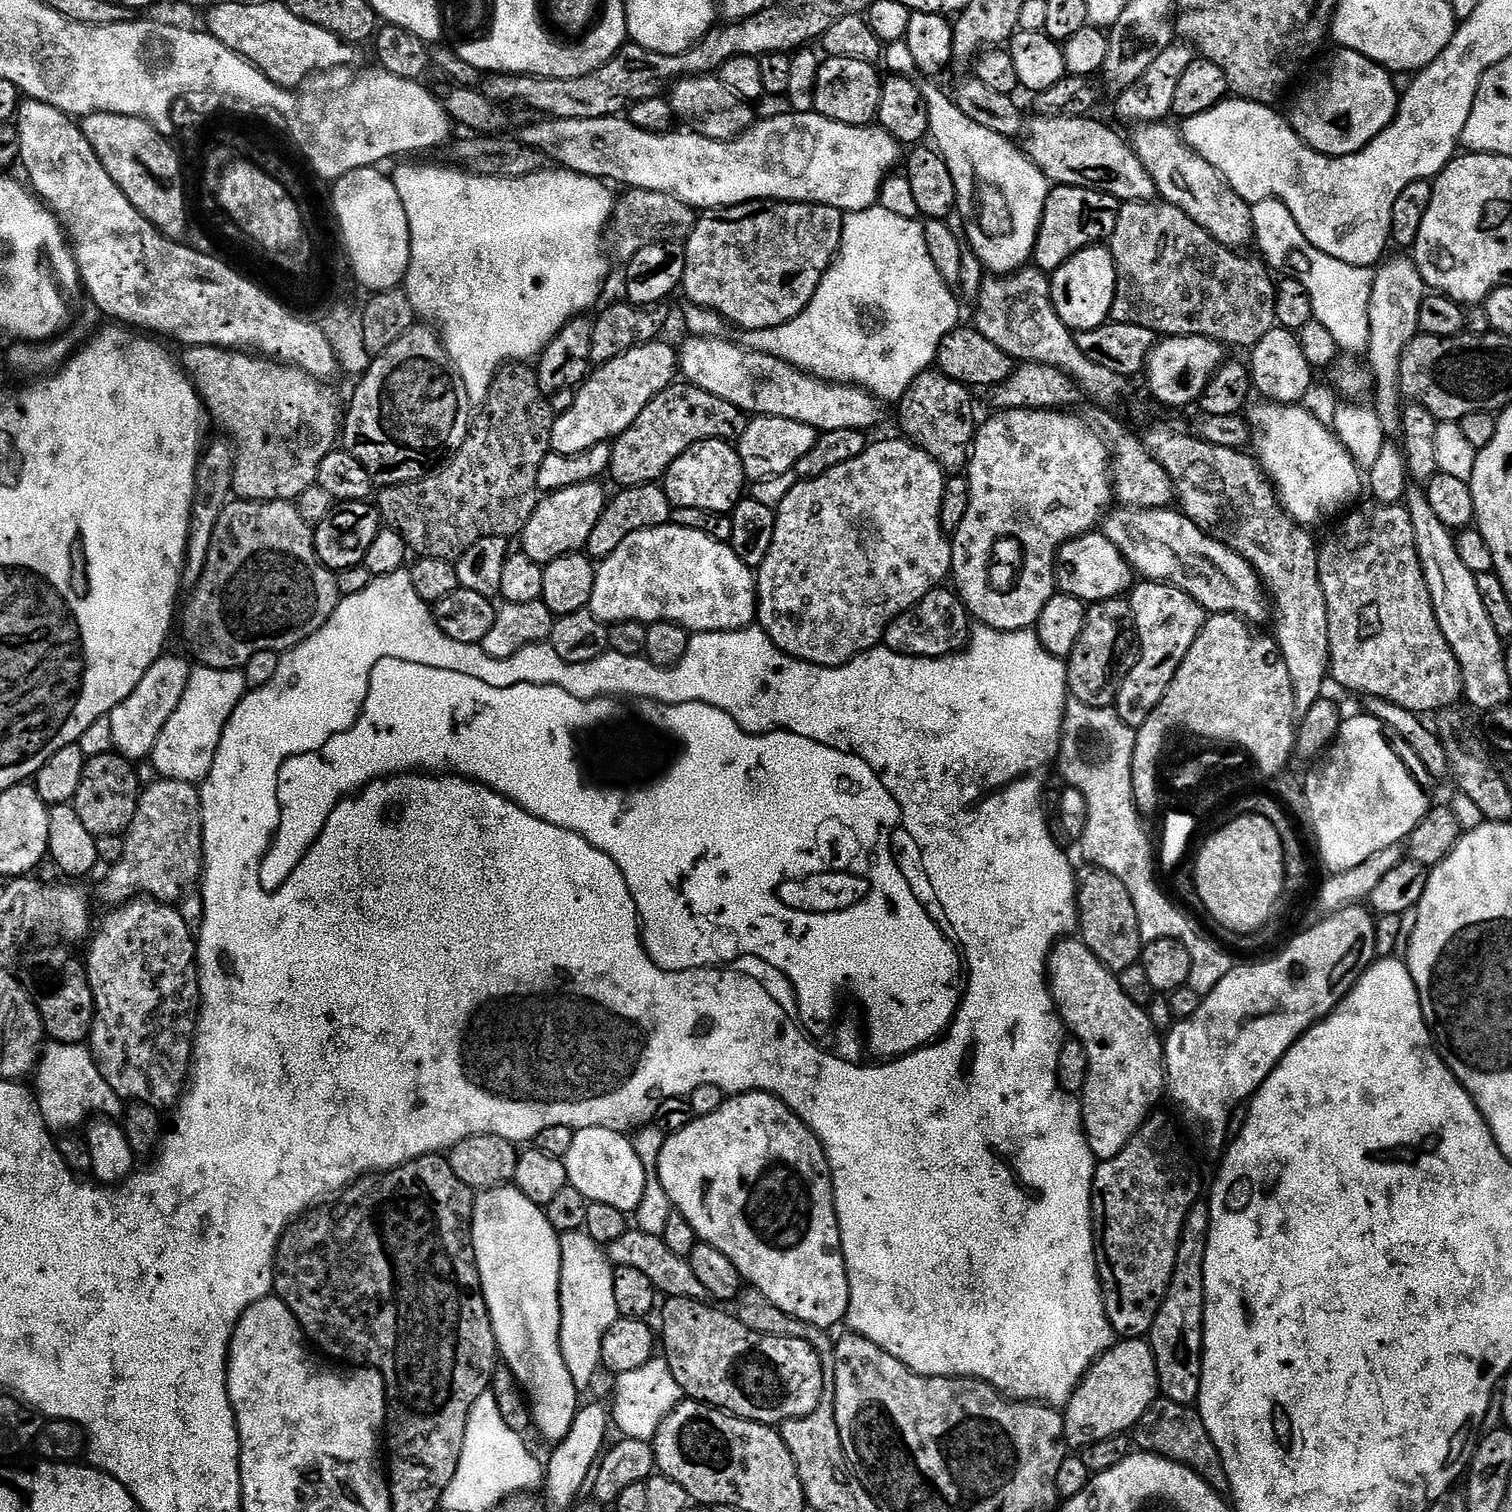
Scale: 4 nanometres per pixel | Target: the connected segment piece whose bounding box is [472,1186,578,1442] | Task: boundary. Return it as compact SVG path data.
M505 1186L502 1188L485 1188L476 1196L476 1205L472 1211L472 1249L476 1255L476 1269L480 1275L480 1290L484 1293L484 1301L488 1307L490 1314L490 1322L492 1324L504 1324L504 1344L498 1349L499 1355L508 1363L510 1371L516 1375L518 1383L524 1387L524 1392L528 1395L528 1404L532 1407L532 1420L536 1423L536 1428L551 1442L559 1442L566 1438L566 1434L570 1434L570 1426L574 1426L574 1418L578 1407L578 1390L574 1386L574 1378L570 1378L570 1370L566 1370L566 1362L562 1358L562 1350L560 1349L560 1238L554 1230L554 1226L550 1226L550 1222L546 1218L543 1207L534 1202L530 1202L530 1198L526 1198L526 1194L522 1194L514 1186Z

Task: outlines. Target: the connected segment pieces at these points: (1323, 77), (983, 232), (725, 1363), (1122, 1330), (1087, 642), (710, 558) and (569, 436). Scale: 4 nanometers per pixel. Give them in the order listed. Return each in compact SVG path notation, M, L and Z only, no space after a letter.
M1340 48L1336 50L1336 53L1325 62L1320 68L1320 73L1301 90L1296 96L1296 101L1292 104L1292 109L1286 112L1287 119L1290 121L1292 128L1302 137L1305 144L1309 148L1313 148L1315 152L1321 152L1327 156L1353 156L1358 150L1362 150L1371 142L1378 133L1384 131L1384 127L1396 117L1396 109L1398 107L1398 88L1396 92L1396 84L1394 81L1393 73L1387 68L1383 68L1382 65L1374 63L1370 58L1366 58L1362 54L1358 54L1354 50L1349 48Z
M936 82L920 84L922 98L926 102L928 111L928 136L940 157L946 162L950 170L950 178L954 178L956 212L963 221L963 235L966 237L966 242L989 273L1017 272L1033 259L1038 230L1050 191L1050 181L1044 175L1044 171L1029 158L1023 147L1016 145L1015 148L1012 145L1015 143L1009 137L994 134L994 130L986 130L986 126L978 126L974 118L966 118L966 114L958 110L955 99L949 93L947 96L934 83Z
M669 1296L663 1301L664 1309L659 1309L660 1324L664 1327L662 1332L662 1356L667 1360L670 1370L674 1370L674 1378L678 1378L678 1386L682 1386L685 1397L699 1400L702 1404L711 1404L714 1408L719 1408L733 1416L740 1416L744 1420L752 1420L755 1424L766 1424L769 1426L779 1426L786 1420L793 1420L799 1416L810 1414L814 1406L822 1398L822 1364L818 1362L818 1354L812 1349L805 1340L790 1338L789 1336L771 1336L750 1330L743 1322L731 1311L723 1312L723 1307L711 1308L711 1303L702 1300L691 1300L690 1298L678 1298Z
M1153 1114L1144 1121L1144 1124L1130 1138L1130 1142L1114 1158L1097 1163L1094 1182L1092 1183L1092 1233L1096 1239L1096 1265L1100 1275L1100 1289L1104 1295L1104 1305L1108 1321L1112 1324L1113 1333L1120 1338L1144 1338L1152 1331L1154 1318L1166 1298L1166 1290L1170 1286L1170 1278L1174 1274L1174 1262L1178 1258L1178 1242L1182 1234L1182 1226L1186 1222L1186 1214L1190 1206L1201 1195L1200 1180L1196 1177L1196 1168L1192 1165L1192 1156L1184 1149L1184 1144L1180 1141L1180 1136L1176 1133L1176 1128L1164 1116Z
M1127 599L1097 600L1088 608L1086 626L1082 626L1082 634L1074 646L1072 655L1067 657L1068 691L1075 699L1086 706L1110 708L1116 703L1116 694L1120 684L1134 670L1136 660L1140 656L1140 646L1136 638L1136 623L1132 617L1132 606Z
M669 522L663 524L661 528L647 528L630 534L630 538L626 538L626 542L622 542L622 546L618 546L618 550L614 550L609 556L605 556L599 561L594 578L594 590L590 594L587 611L595 614L598 619L604 621L605 625L617 624L623 620L640 620L646 626L652 625L656 621L668 621L680 624L692 634L697 632L733 632L738 628L749 627L757 619L756 578L753 569L748 568L746 562L742 562L742 558L738 558L738 554L734 554L731 544L715 540L698 530L686 529Z
M639 344L618 358L599 365L575 389L572 405L552 421L551 451L558 455L576 456L598 444L615 441L631 426L642 410L678 376L678 352L668 344Z

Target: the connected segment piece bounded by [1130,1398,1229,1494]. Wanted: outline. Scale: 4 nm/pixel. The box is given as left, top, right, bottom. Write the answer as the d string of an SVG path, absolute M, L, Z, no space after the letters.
M1157 1398L1150 1410L1138 1418L1130 1436L1139 1451L1186 1466L1192 1472L1197 1472L1215 1492L1224 1494L1229 1491L1226 1466L1222 1466L1222 1454L1218 1454L1218 1446L1214 1446L1214 1438L1210 1438L1210 1430L1206 1430L1206 1422L1202 1422L1195 1407Z

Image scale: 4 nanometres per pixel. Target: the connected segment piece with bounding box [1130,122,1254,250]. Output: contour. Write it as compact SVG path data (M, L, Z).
M1153 122L1151 124L1141 124L1135 129L1137 132L1130 136L1132 151L1136 153L1137 158L1146 166L1150 178L1156 184L1156 191L1167 203L1178 206L1198 226L1204 229L1215 238L1220 244L1233 250L1243 249L1243 244L1251 245L1254 240L1252 230L1252 205L1242 199L1228 183L1222 178L1206 158L1198 155L1191 146L1189 146L1179 131L1176 132L1168 125L1168 122Z

